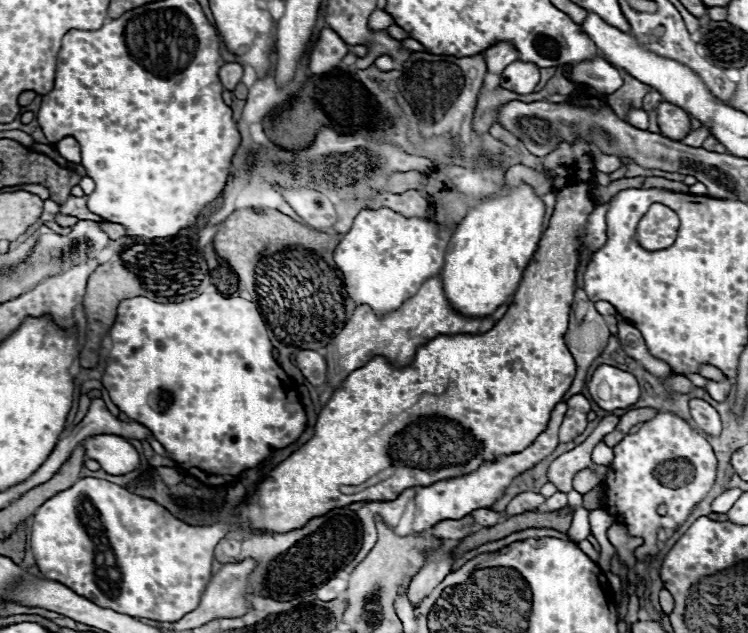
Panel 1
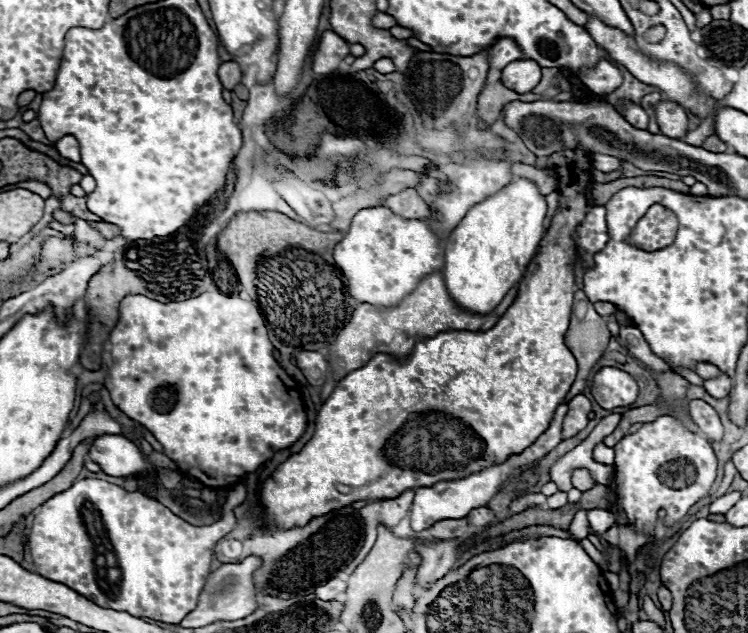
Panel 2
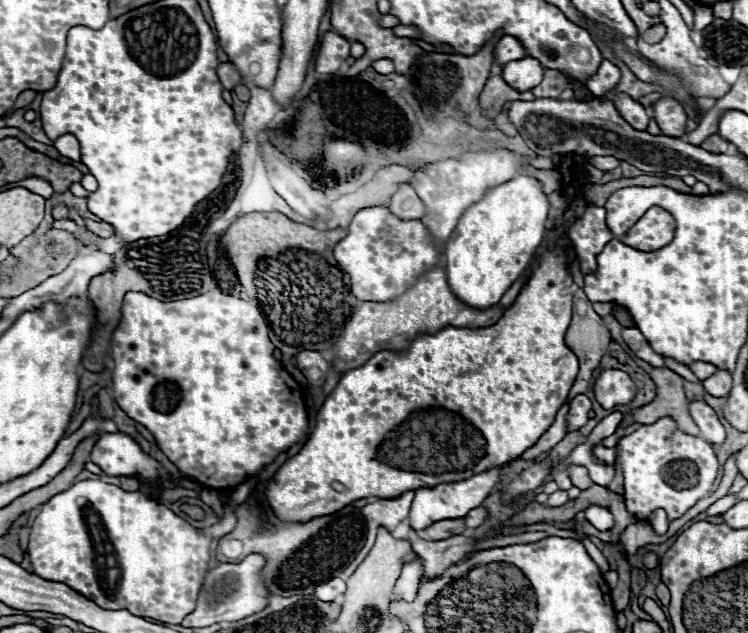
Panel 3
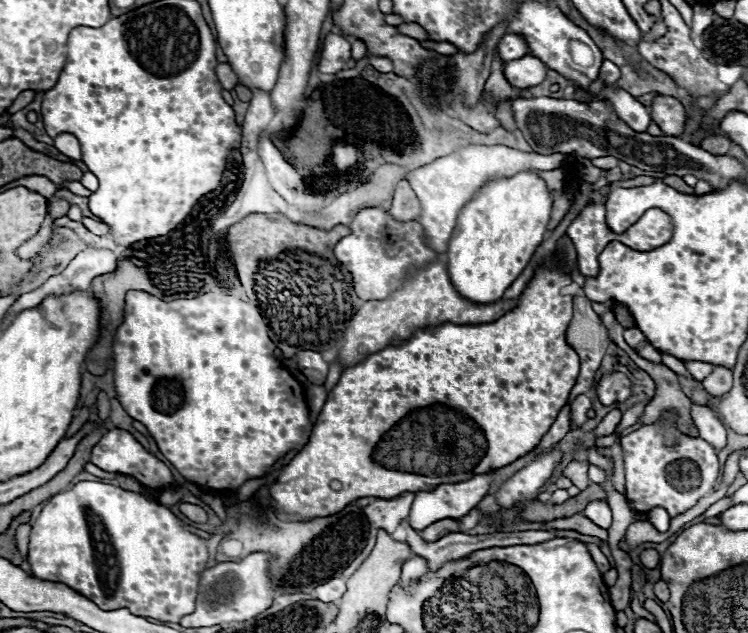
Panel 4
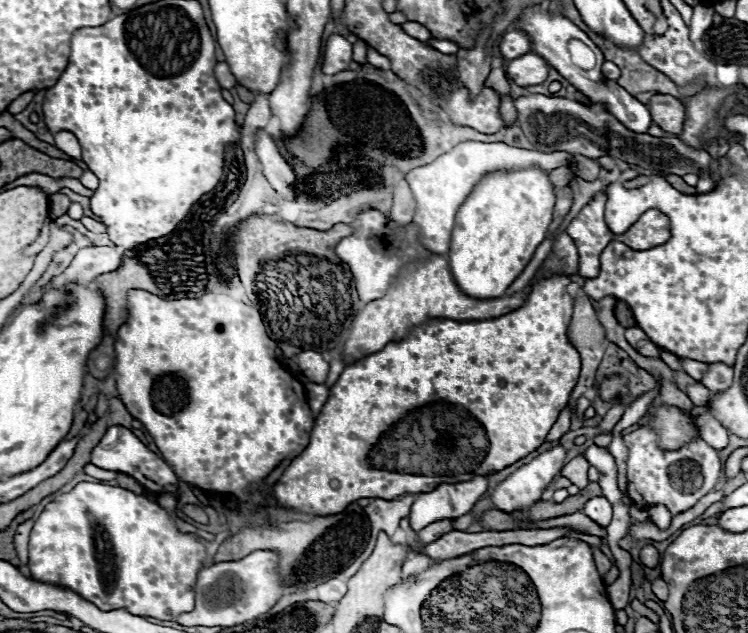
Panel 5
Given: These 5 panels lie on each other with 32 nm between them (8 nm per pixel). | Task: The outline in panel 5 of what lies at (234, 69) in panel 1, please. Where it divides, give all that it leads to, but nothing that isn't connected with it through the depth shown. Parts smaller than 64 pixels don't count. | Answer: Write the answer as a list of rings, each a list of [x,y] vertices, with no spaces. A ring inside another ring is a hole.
[[[218,62],[218,64],[216,64],[216,80],[218,80],[220,86],[226,88],[226,90],[230,90],[230,88],[236,86],[236,78],[234,78],[234,74],[230,72],[230,68],[228,68],[226,62]]]

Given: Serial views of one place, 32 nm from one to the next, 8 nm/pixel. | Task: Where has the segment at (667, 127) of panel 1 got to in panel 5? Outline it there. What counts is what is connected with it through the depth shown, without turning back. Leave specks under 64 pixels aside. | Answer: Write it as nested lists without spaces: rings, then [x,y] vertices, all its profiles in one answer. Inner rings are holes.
[[[656,94],[656,96],[652,96],[648,108],[650,108],[652,120],[664,132],[674,134],[674,136],[678,136],[682,132],[686,112],[684,112],[684,104],[678,98],[668,96],[668,94]]]

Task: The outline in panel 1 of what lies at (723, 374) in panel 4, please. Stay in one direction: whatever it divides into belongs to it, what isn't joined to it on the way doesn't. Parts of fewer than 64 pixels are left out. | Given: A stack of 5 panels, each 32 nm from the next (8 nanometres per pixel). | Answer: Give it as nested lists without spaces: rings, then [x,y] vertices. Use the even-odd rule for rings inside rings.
[[[724,380],[724,382],[708,382],[708,386],[706,386],[706,390],[708,390],[708,394],[716,400],[716,402],[724,402],[726,398],[728,398],[728,394],[730,394],[730,390],[732,390],[732,384],[728,384],[728,380]]]

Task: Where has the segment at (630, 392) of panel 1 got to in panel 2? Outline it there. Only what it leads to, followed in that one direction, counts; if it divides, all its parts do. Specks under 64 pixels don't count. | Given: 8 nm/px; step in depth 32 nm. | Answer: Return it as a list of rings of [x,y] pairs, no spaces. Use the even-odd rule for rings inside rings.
[[[604,366],[594,374],[590,390],[604,410],[630,406],[638,398],[636,380],[628,372],[612,366]]]

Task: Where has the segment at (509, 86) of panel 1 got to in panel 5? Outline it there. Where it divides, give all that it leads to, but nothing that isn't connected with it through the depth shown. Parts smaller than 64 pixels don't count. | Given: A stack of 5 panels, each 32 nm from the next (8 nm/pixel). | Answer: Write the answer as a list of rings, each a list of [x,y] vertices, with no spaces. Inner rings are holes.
[[[528,52],[512,60],[506,68],[506,74],[518,86],[536,86],[548,78],[548,64],[534,52]]]

